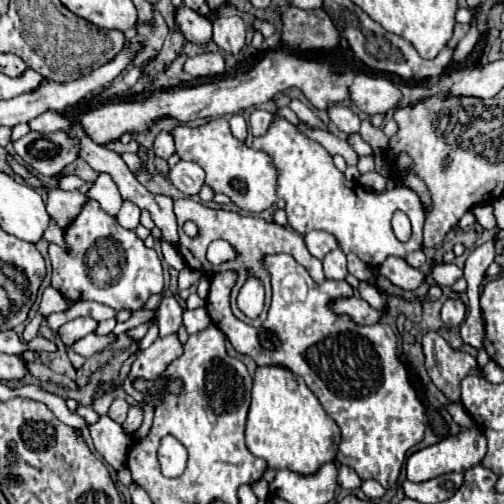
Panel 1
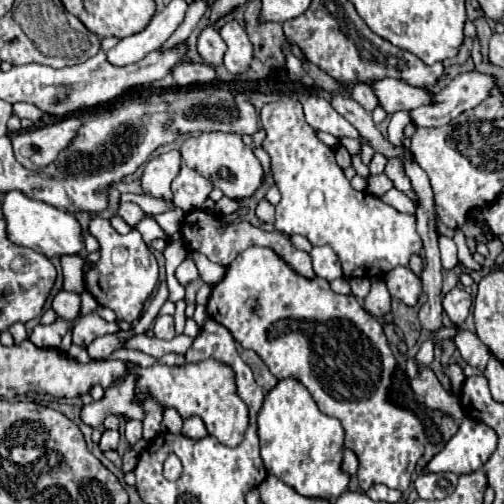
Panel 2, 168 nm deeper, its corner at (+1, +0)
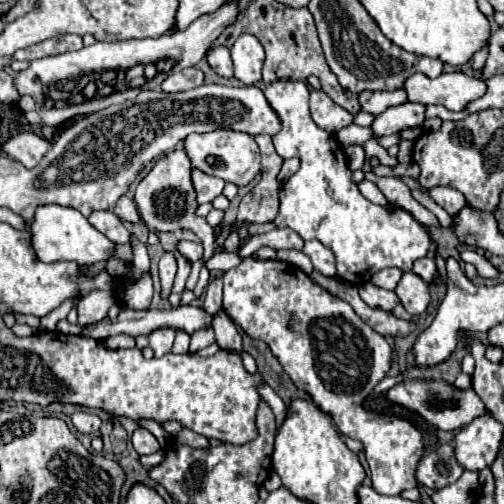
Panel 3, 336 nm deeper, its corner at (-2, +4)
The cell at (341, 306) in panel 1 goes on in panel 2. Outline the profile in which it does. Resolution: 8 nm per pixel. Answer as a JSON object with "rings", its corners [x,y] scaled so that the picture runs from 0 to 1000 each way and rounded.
{"rings":[[[748,552],[736,556],[736,579],[720,595],[720,611],[744,631],[756,631],[756,627],[772,623],[772,615],[776,615],[776,583],[772,583],[768,567],[760,560],[752,560]]]}

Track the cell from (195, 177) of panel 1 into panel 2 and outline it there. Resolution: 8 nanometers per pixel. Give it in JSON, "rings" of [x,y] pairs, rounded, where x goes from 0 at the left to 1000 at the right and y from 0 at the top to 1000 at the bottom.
{"rings":[[[359,329],[355,345],[339,365],[339,377],[343,377],[343,405],[363,421],[379,421],[403,409],[403,401],[423,377],[423,365],[407,357],[395,341],[371,329]]]}

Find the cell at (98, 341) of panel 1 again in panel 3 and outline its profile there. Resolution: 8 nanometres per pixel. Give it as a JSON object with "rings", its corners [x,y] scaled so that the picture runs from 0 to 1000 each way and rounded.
{"rings":[[[329,500],[329,504],[317,512],[313,536],[317,536],[317,560],[321,560],[321,591],[333,591],[337,579],[341,579],[345,548],[349,548],[349,516],[345,516],[341,500]]]}

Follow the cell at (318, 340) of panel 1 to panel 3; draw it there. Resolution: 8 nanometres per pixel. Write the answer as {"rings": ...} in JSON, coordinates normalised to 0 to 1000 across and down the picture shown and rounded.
{"rings":[[[504,508],[484,512],[468,532],[444,544],[444,619],[472,643],[496,671],[524,675],[540,702],[560,722],[563,738],[579,758],[615,782],[623,802],[631,802],[647,821],[655,821],[683,865],[714,873],[722,881],[722,901],[734,925],[738,968],[754,980],[794,980],[806,968],[821,968],[829,956],[821,933],[837,909],[841,873],[833,853],[794,825],[770,825],[722,810],[722,790],[746,770],[746,762],[770,742],[778,726],[778,690],[762,667],[742,659],[702,611],[659,587],[651,575],[619,560],[595,532],[567,524],[560,516],[516,516]]]}

